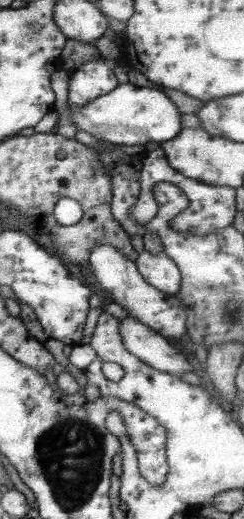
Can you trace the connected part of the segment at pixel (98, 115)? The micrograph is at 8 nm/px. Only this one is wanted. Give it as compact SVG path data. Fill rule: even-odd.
M122 83L108 95L102 95L100 99L90 101L88 105L74 105L72 101L68 105L68 117L72 125L78 129L78 133L88 133L102 143L108 145L126 145L126 147L138 147L148 143L162 145L176 139L180 135L180 113L170 103L170 99L164 95L162 89L148 89L148 87L136 87L130 83Z

